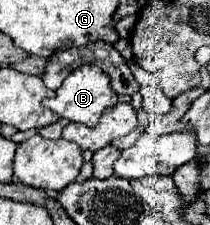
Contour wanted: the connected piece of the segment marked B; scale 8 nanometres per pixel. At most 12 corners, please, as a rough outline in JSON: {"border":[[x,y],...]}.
{"border":[[95,64],[73,70],[43,106],[85,126],[117,104]]}

